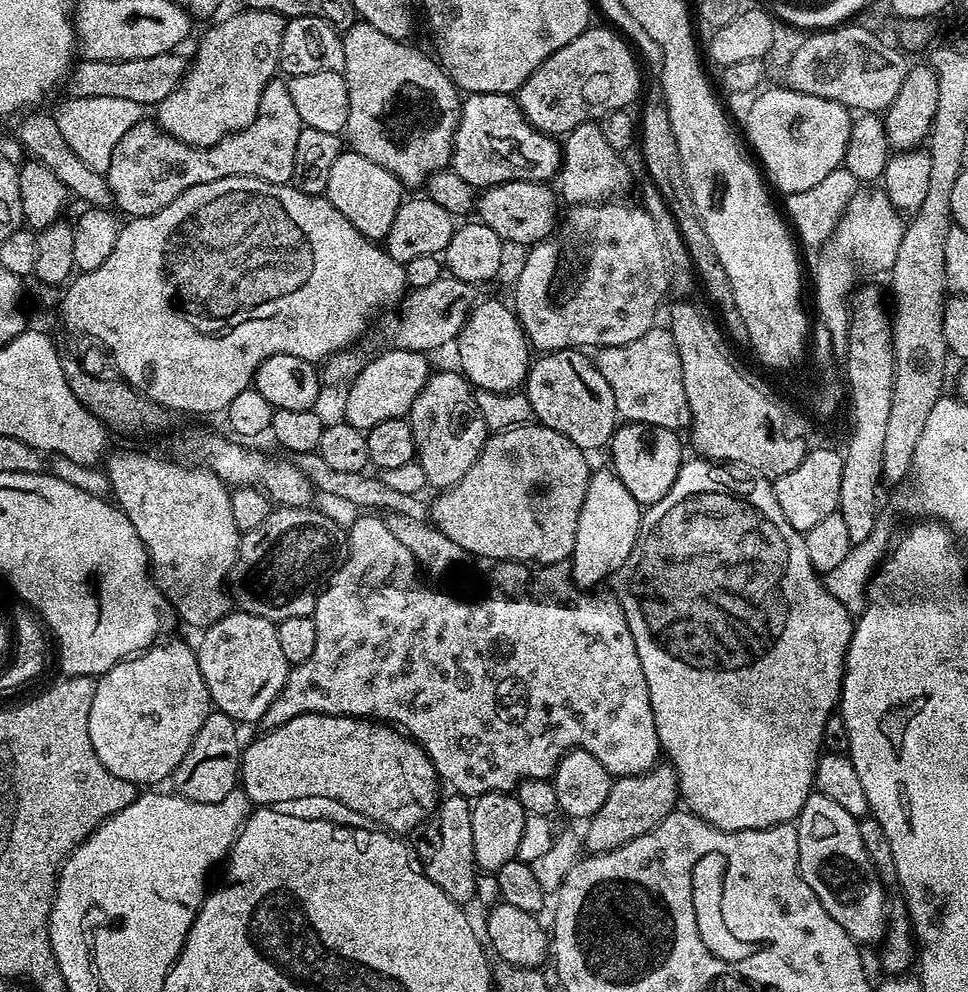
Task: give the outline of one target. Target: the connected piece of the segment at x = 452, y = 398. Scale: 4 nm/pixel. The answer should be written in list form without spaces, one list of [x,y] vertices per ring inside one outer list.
[[[459,371],[436,372],[428,377],[426,386],[414,398],[407,422],[412,427],[416,460],[426,474],[428,484],[436,490],[453,488],[474,466],[482,446],[488,441],[489,431],[476,405],[474,389]]]

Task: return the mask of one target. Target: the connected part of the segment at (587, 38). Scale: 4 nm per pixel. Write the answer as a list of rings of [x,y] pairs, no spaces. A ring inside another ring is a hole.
[[[589,26],[585,32],[578,34],[574,42],[566,42],[562,50],[554,50],[530,78],[515,93],[516,103],[520,105],[522,114],[539,132],[545,132],[553,138],[563,137],[572,132],[579,124],[599,122],[612,112],[619,112],[629,107],[628,103],[639,97],[640,68],[636,65],[636,56],[628,49],[628,44],[616,32],[608,28]]]

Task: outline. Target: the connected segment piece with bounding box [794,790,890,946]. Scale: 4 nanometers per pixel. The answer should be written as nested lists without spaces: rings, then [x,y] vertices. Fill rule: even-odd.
[[[813,790],[794,823],[798,834],[800,876],[806,886],[814,890],[818,902],[826,906],[826,914],[830,914],[852,940],[861,946],[879,945],[888,928],[890,903],[884,893],[885,881],[880,879],[862,842],[860,820],[846,814],[846,810],[842,810],[838,802],[826,798],[826,794]]]

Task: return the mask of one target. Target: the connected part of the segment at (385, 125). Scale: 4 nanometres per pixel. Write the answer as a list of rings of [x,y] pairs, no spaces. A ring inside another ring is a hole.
[[[363,22],[350,25],[343,33],[342,39],[344,41],[344,53],[346,54],[346,66],[343,73],[350,94],[350,114],[348,115],[346,140],[348,136],[349,142],[352,143],[349,144],[351,151],[362,154],[362,158],[370,158],[370,162],[378,162],[378,166],[382,166],[382,170],[390,170],[390,174],[394,174],[394,178],[398,178],[405,189],[416,188],[419,184],[420,187],[427,185],[430,176],[436,172],[445,171],[452,163],[452,134],[456,130],[456,123],[460,120],[461,93],[439,63],[429,53],[428,57],[426,53],[419,52],[412,45],[412,42],[390,38],[389,35],[382,34],[381,30],[376,30],[374,26]]]

